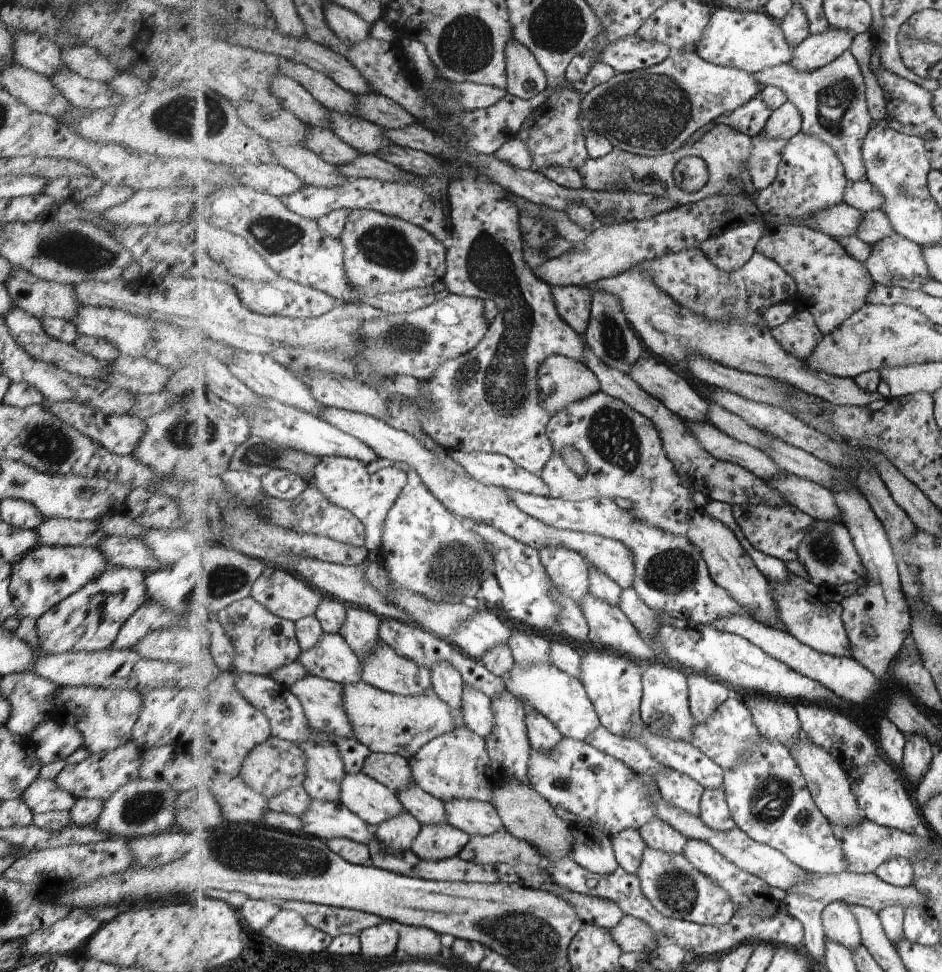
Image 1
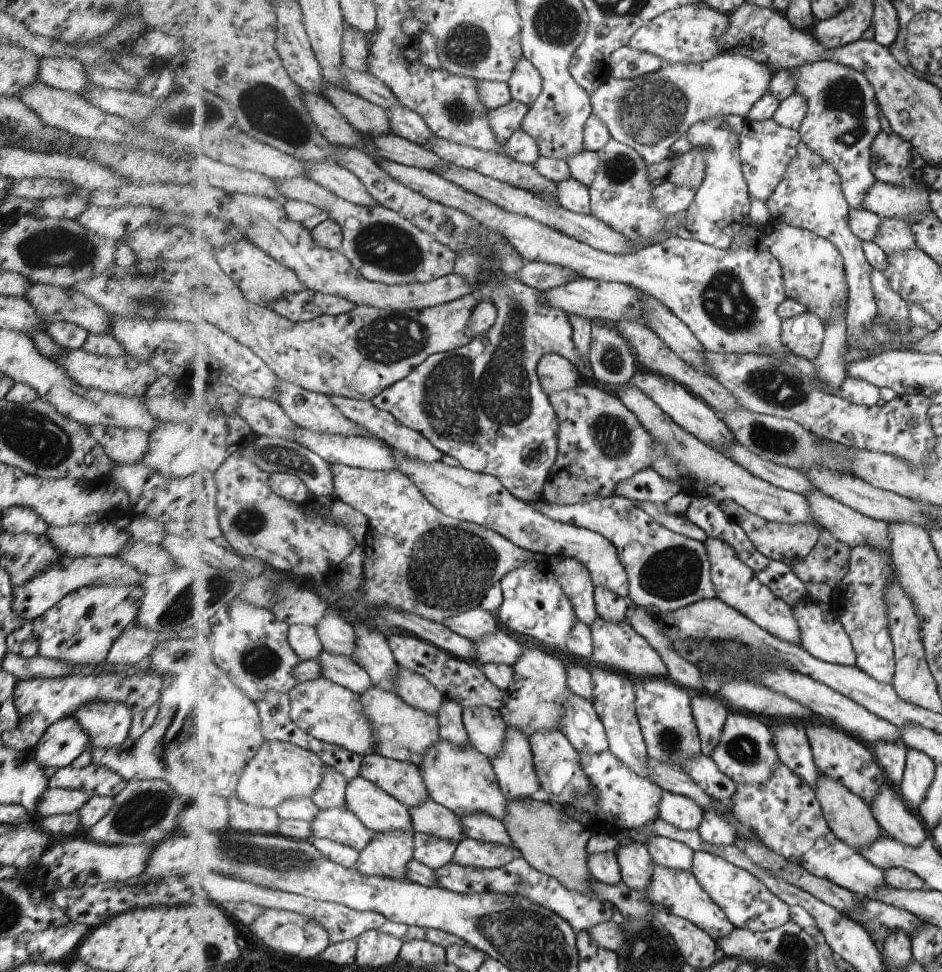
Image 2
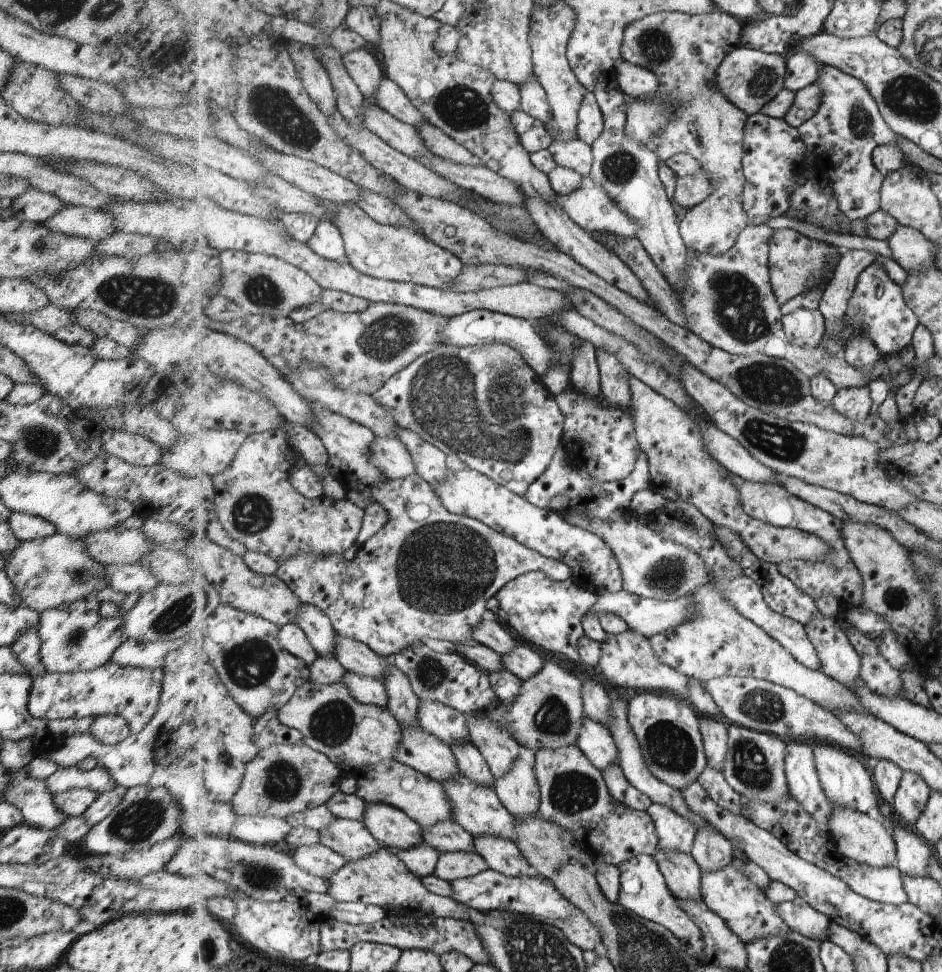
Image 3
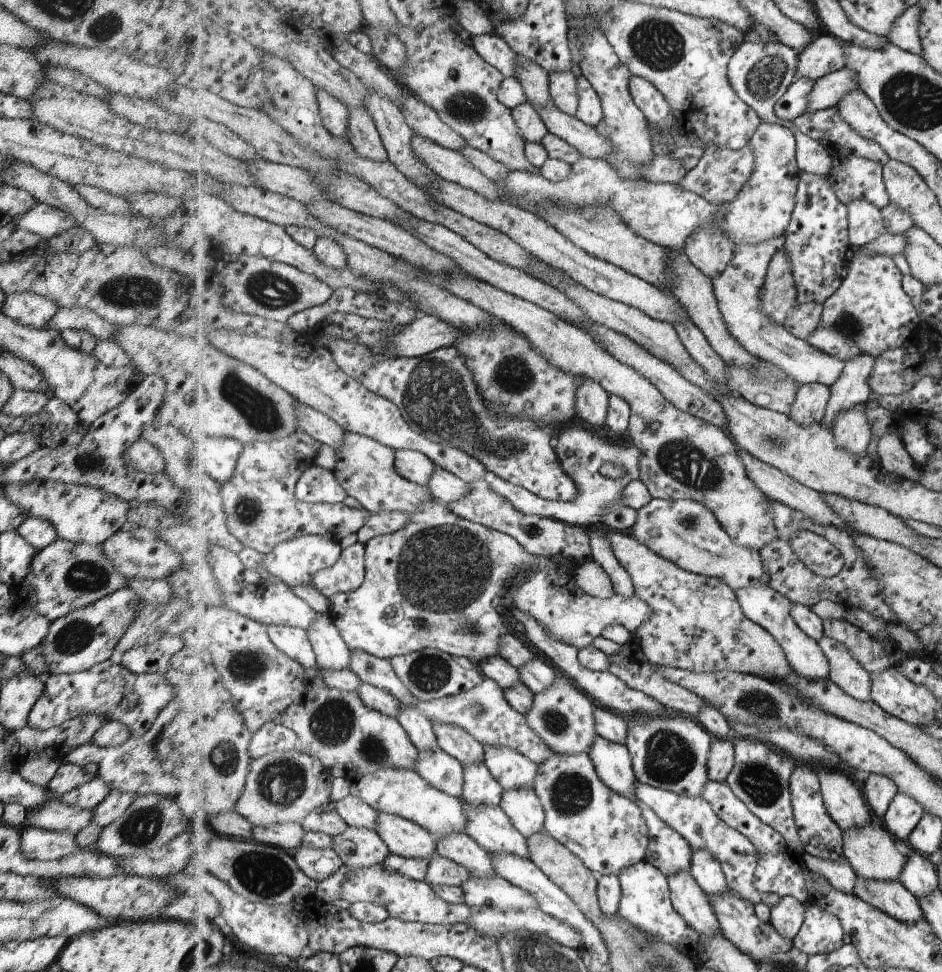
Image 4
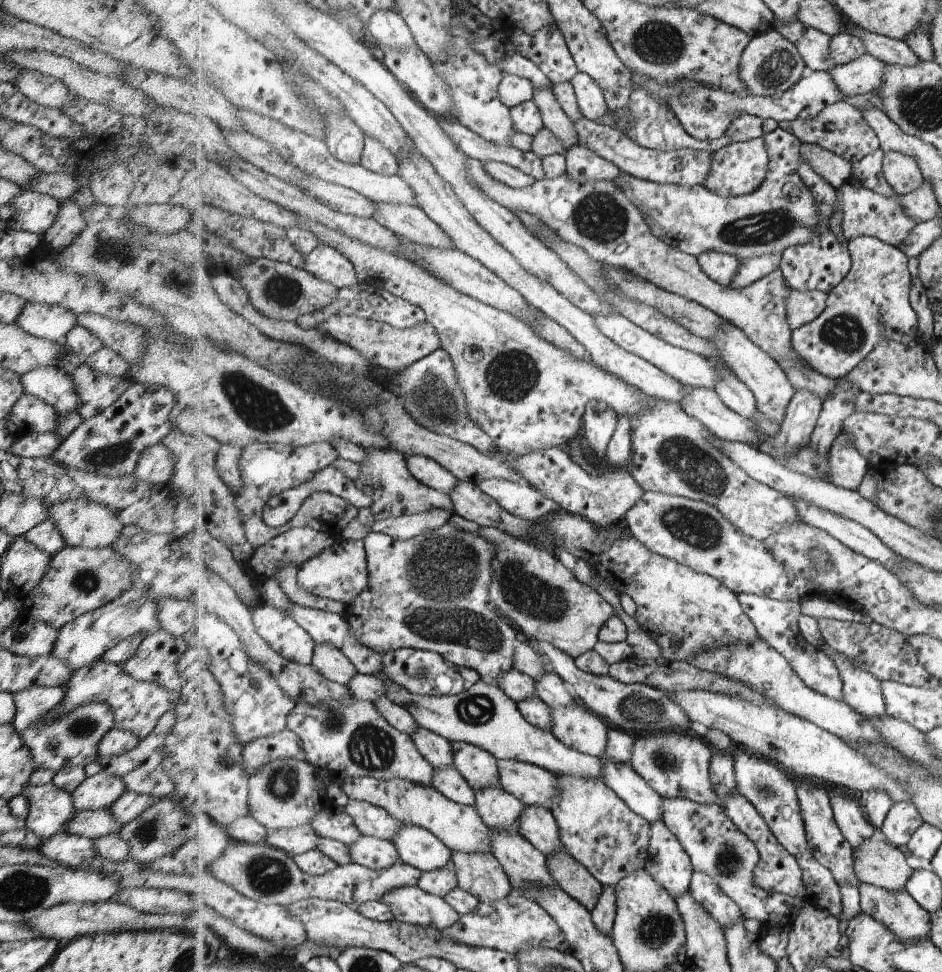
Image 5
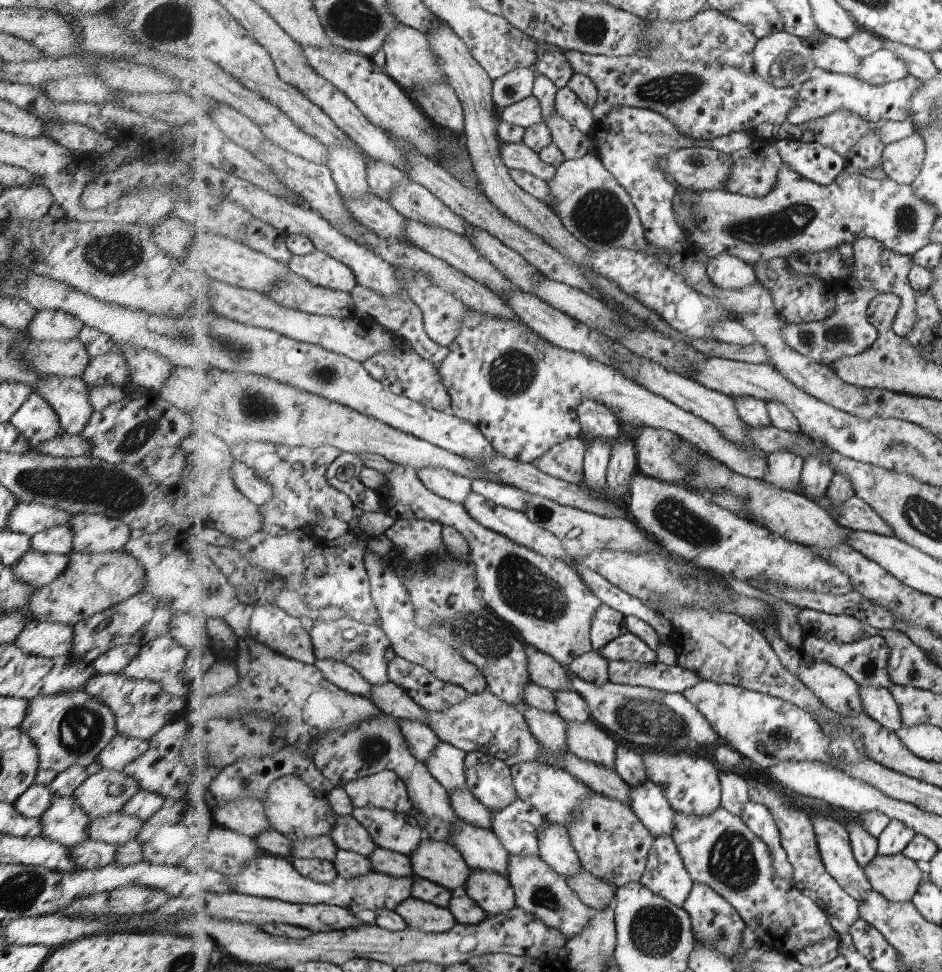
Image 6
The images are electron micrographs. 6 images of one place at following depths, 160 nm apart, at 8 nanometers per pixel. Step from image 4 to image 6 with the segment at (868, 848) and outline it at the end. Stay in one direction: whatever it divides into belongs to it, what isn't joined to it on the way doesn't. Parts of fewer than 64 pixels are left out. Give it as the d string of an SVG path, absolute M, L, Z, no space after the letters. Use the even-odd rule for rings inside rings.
M878 853L864 871L873 889L892 901L911 901L926 879L916 860L905 853L889 856Z

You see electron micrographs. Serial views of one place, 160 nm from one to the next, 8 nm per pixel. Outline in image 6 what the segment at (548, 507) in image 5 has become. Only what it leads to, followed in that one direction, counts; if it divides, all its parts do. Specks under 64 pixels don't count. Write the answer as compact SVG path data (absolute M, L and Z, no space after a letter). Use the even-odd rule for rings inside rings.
M472 479L472 490L506 509L526 512L528 494L515 485L504 485L487 479Z

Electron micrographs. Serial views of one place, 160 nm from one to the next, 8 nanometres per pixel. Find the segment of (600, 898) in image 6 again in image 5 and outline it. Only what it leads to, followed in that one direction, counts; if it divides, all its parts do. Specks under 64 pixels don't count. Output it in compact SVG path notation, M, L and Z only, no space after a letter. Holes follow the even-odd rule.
M566 850L557 851L547 856L551 874L559 887L575 900L583 903L593 912L598 905L604 884L594 874Z

